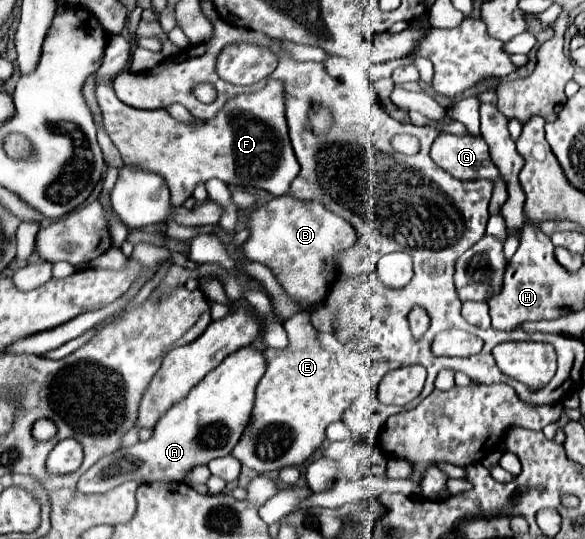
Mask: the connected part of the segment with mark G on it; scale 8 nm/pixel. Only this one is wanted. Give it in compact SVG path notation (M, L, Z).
M442 133L434 145L432 145L432 151L430 151L430 157L434 159L434 163L438 167L442 167L446 173L450 173L452 177L456 179L462 179L462 181L470 181L470 179L492 179L494 181L494 191L489 203L490 215L497 214L502 205L506 203L508 199L508 191L500 179L500 171L498 167L492 163L490 159L490 151L488 151L488 145L482 137L458 137L458 135L452 135L452 133Z

